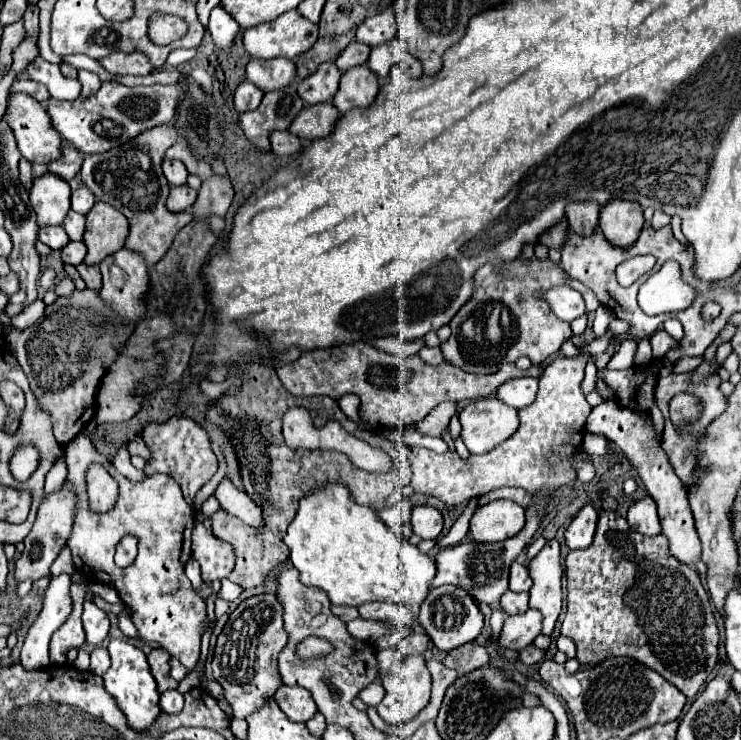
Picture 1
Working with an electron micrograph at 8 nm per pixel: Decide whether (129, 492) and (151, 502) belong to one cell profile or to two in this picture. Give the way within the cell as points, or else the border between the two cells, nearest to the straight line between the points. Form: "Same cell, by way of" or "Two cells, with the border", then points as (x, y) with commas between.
Same cell, by way of (140, 491)

